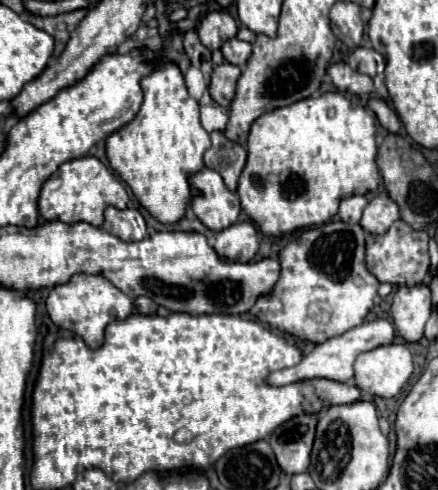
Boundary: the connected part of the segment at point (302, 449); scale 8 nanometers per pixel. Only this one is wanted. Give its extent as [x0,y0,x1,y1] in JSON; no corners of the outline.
[268,414,318,474]

